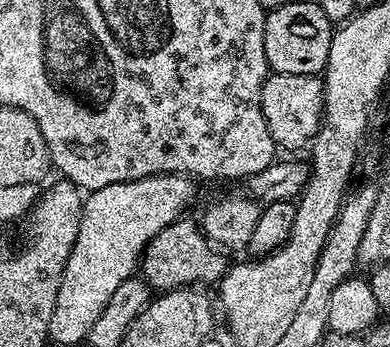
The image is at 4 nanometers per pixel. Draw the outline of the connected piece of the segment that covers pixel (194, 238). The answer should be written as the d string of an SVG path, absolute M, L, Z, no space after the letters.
M183 218L160 230L160 234L148 242L142 251L140 276L151 289L159 293L173 292L175 288L214 286L222 279L228 267L228 260L221 254L195 221L193 224L189 218Z

